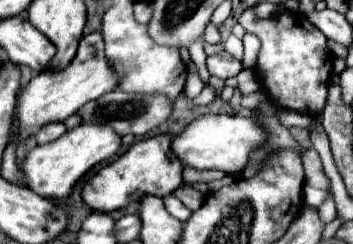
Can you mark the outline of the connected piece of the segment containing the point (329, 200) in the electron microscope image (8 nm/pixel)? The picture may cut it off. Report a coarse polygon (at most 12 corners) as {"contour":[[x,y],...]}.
{"contour":[[332,191],[320,205],[324,223],[336,217],[336,203]]}

